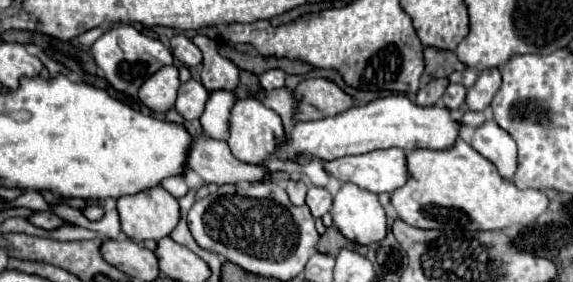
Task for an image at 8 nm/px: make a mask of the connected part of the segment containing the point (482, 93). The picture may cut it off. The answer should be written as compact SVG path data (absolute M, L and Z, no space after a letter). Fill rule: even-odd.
M498 68L484 70L478 76L476 84L468 90L468 96L466 96L468 110L486 110L496 94L496 90L500 88L500 84L502 84L502 76L500 76Z

